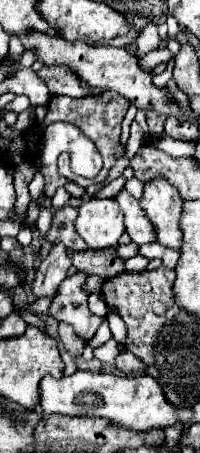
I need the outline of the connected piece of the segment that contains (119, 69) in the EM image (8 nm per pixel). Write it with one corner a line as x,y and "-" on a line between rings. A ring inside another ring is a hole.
28,32
26,36
20,36
22,44
26,50
36,50
38,54
38,60
46,62
48,66
50,64
64,64
68,66
70,70
78,72
80,78
84,82
88,82
88,86
94,86
94,88
102,88
102,90
116,90
120,92
124,98
128,98
136,108
140,110
148,110
148,108
154,108
156,112
164,114
164,116
182,116
180,114
180,108
172,102
166,102
164,98
164,88
156,88
152,84
152,74
150,72
144,72
140,66
138,66
138,60
128,54
124,48
112,48
112,46
102,46
102,48
90,48
88,44
82,44
82,42
68,42
64,38
50,38
46,34
40,34
40,32

